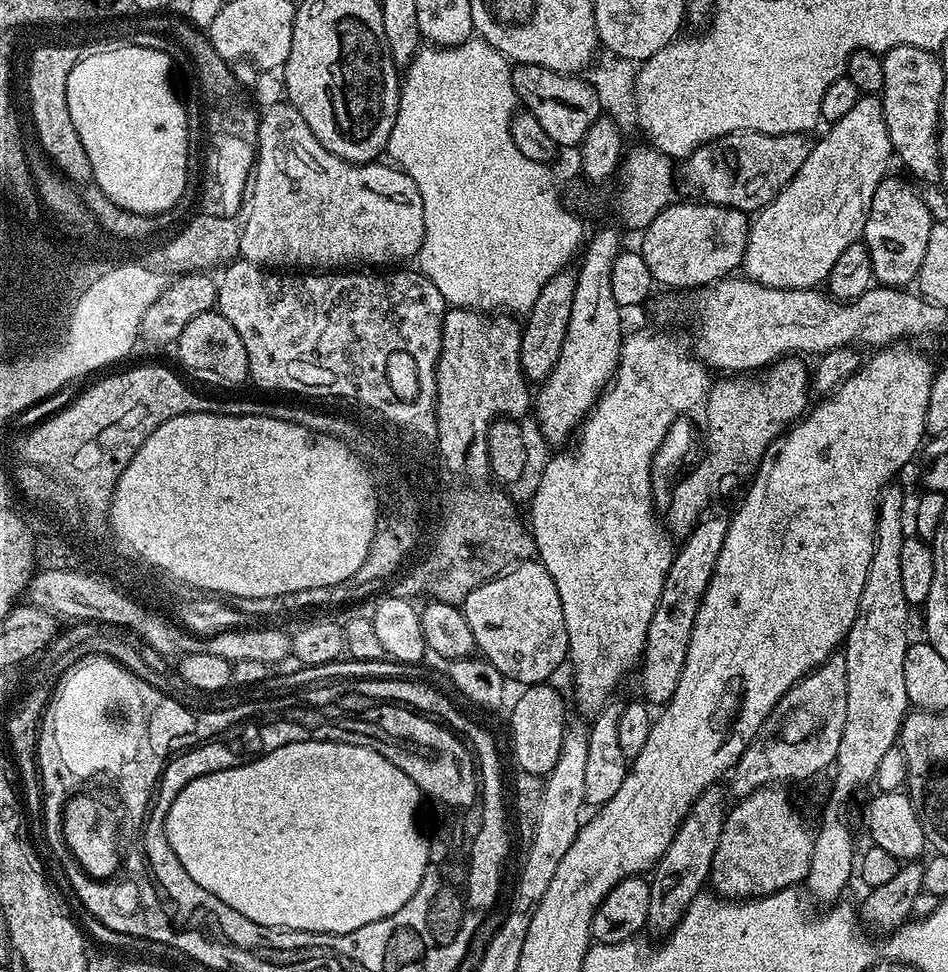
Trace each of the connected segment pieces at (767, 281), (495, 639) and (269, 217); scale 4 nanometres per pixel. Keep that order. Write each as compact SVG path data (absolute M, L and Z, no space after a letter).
M864 94L858 102L854 102L853 109L850 114L846 114L843 118L838 118L838 122L834 122L828 129L828 133L819 141L813 143L810 150L810 158L806 158L806 162L802 162L802 170L798 170L798 174L794 174L794 178L775 196L765 208L755 213L754 219L751 221L748 229L748 241L746 242L746 254L742 265L742 272L747 279L758 282L762 286L770 286L771 288L785 288L786 290L802 290L803 288L816 288L823 285L827 281L830 270L834 270L834 262L838 262L838 258L842 255L842 250L846 250L846 246L857 243L863 237L864 227L866 226L866 214L870 214L870 202L874 198L874 190L878 190L878 186L889 175L890 168L888 163L893 163L894 153L892 143L890 142L890 134L886 130L886 118L884 117L884 101L879 95Z
M531 559L517 564L515 568L509 568L502 575L470 590L462 607L466 622L470 622L479 655L484 655L488 659L487 663L496 667L505 681L517 680L520 686L543 684L551 681L551 676L563 664L565 667L568 660L568 635L566 618L562 614L562 598L558 598L558 586L554 586L554 578L550 578L544 564Z
M281 102L259 113L254 135L254 179L250 184L250 195L246 200L246 211L242 216L241 242L239 255L252 264L269 270L344 270L349 266L396 266L399 260L408 260L417 255L424 237L424 211L422 210L422 194L418 194L418 186L408 175L391 163L369 162L367 164L352 164L349 160L338 158L314 138L314 130L306 126L306 118L298 114L292 104Z

